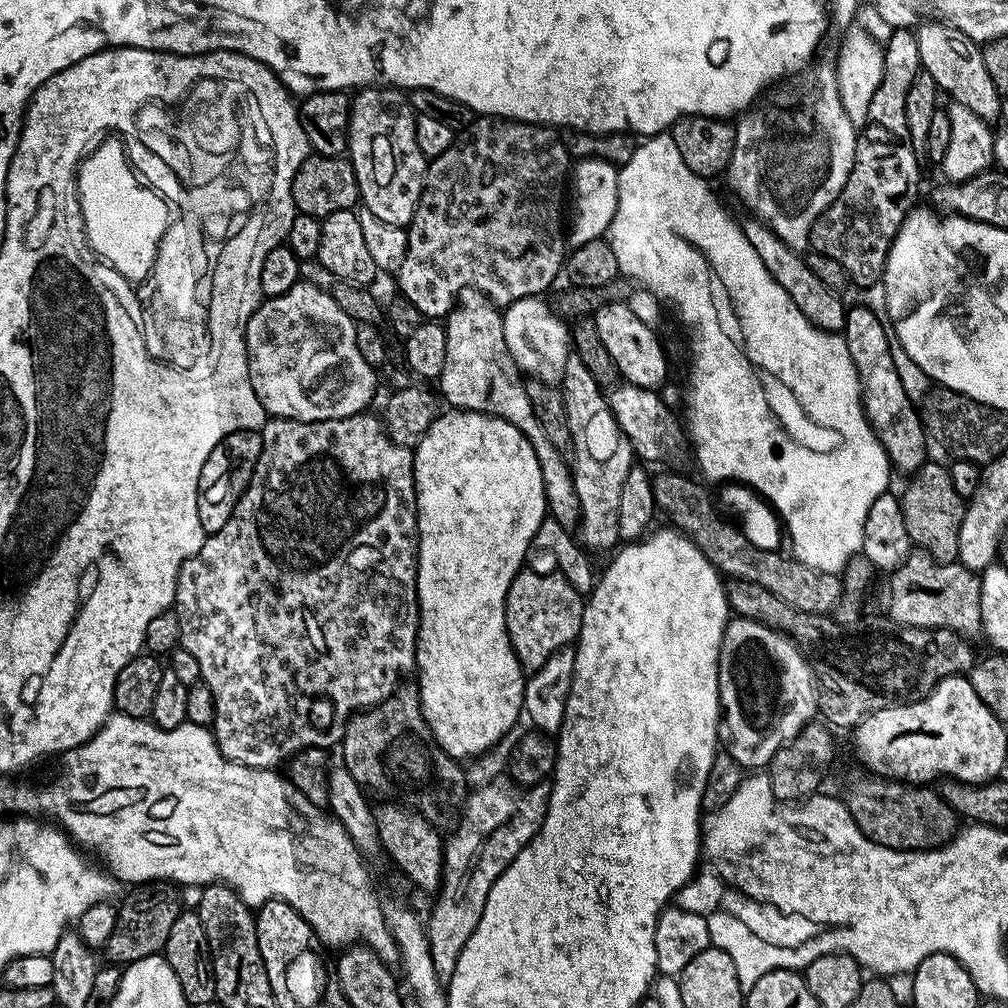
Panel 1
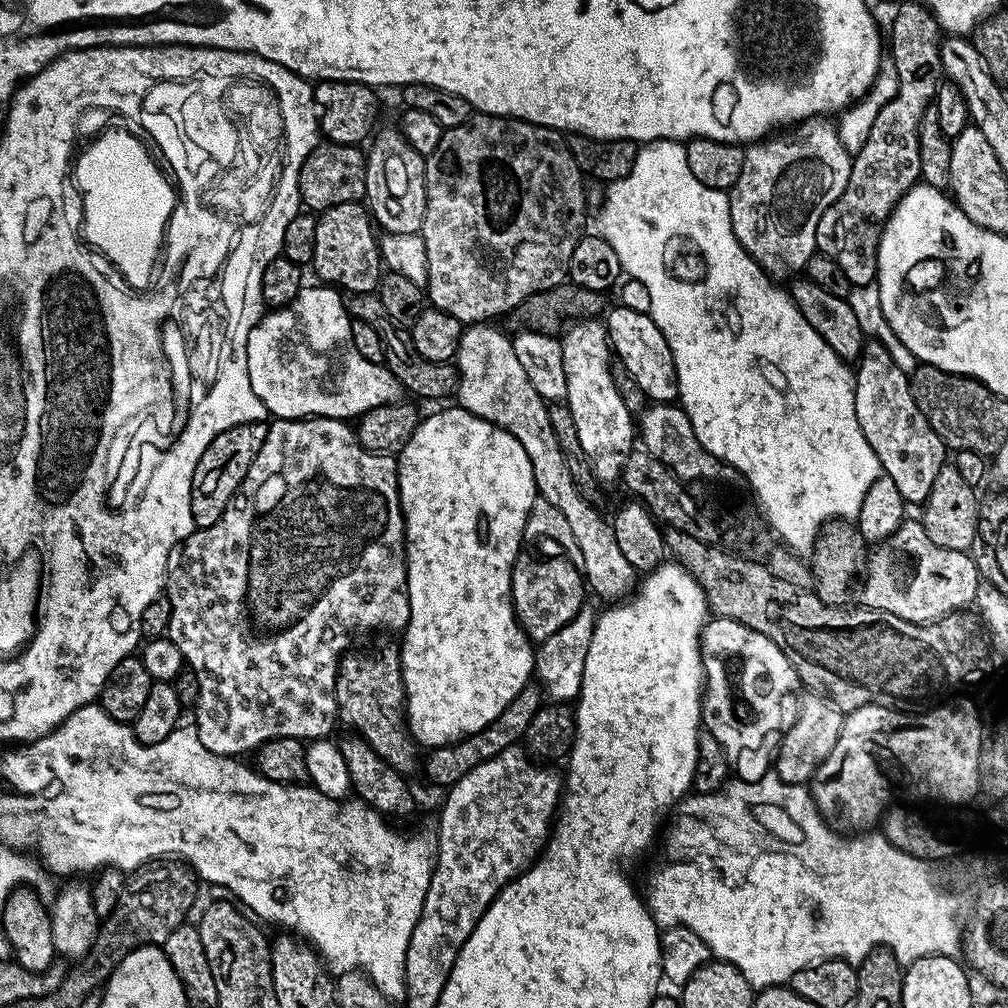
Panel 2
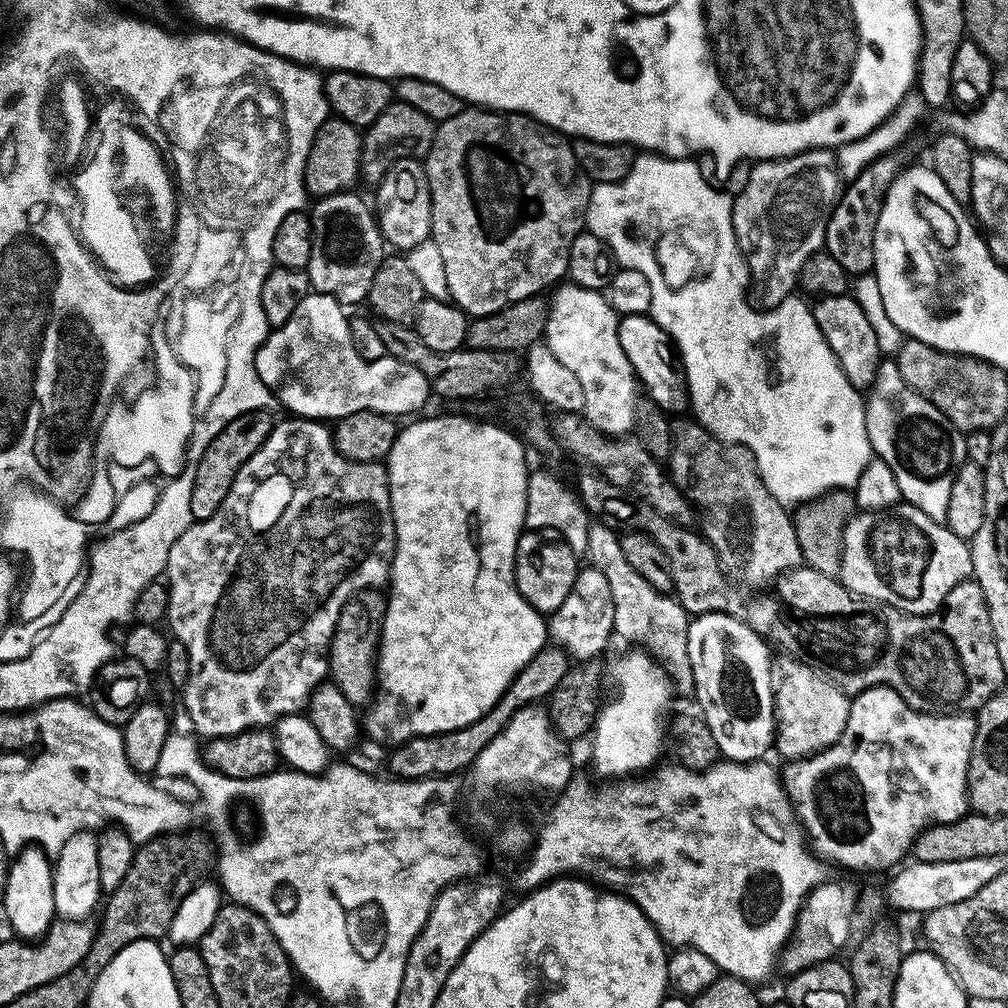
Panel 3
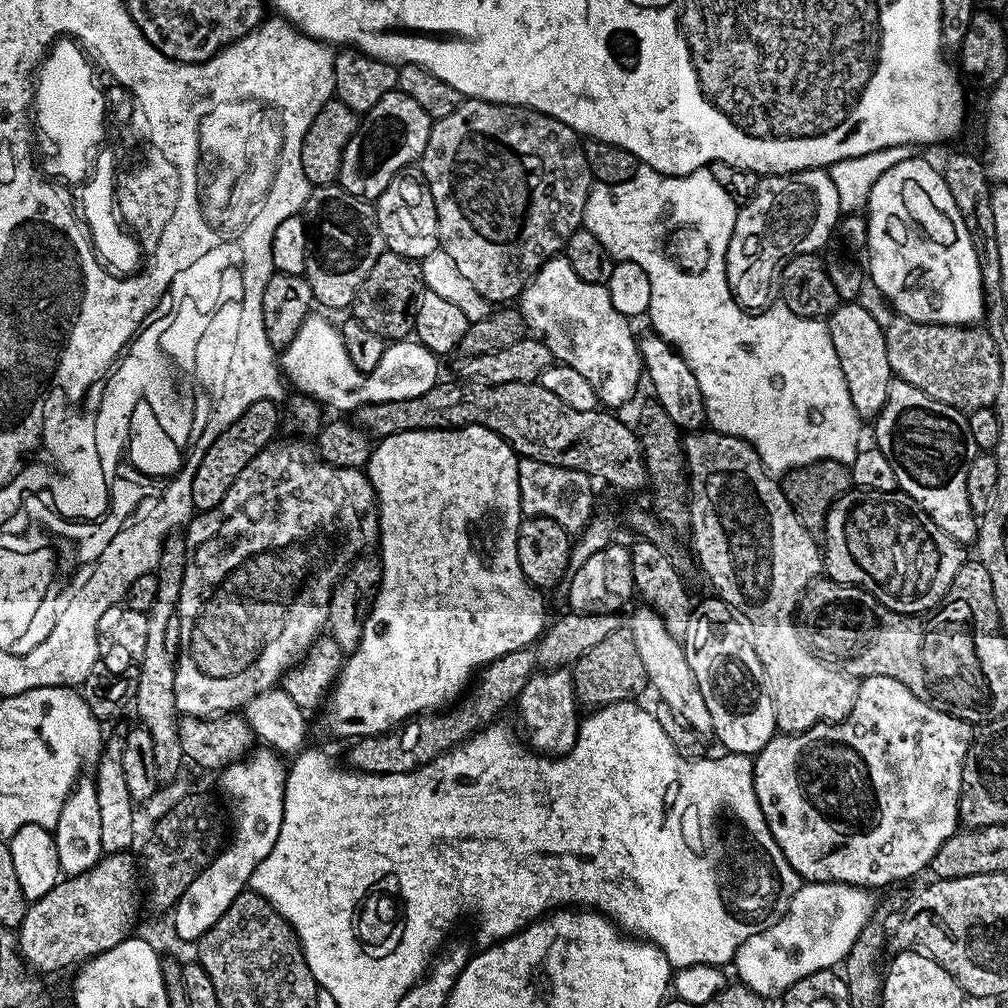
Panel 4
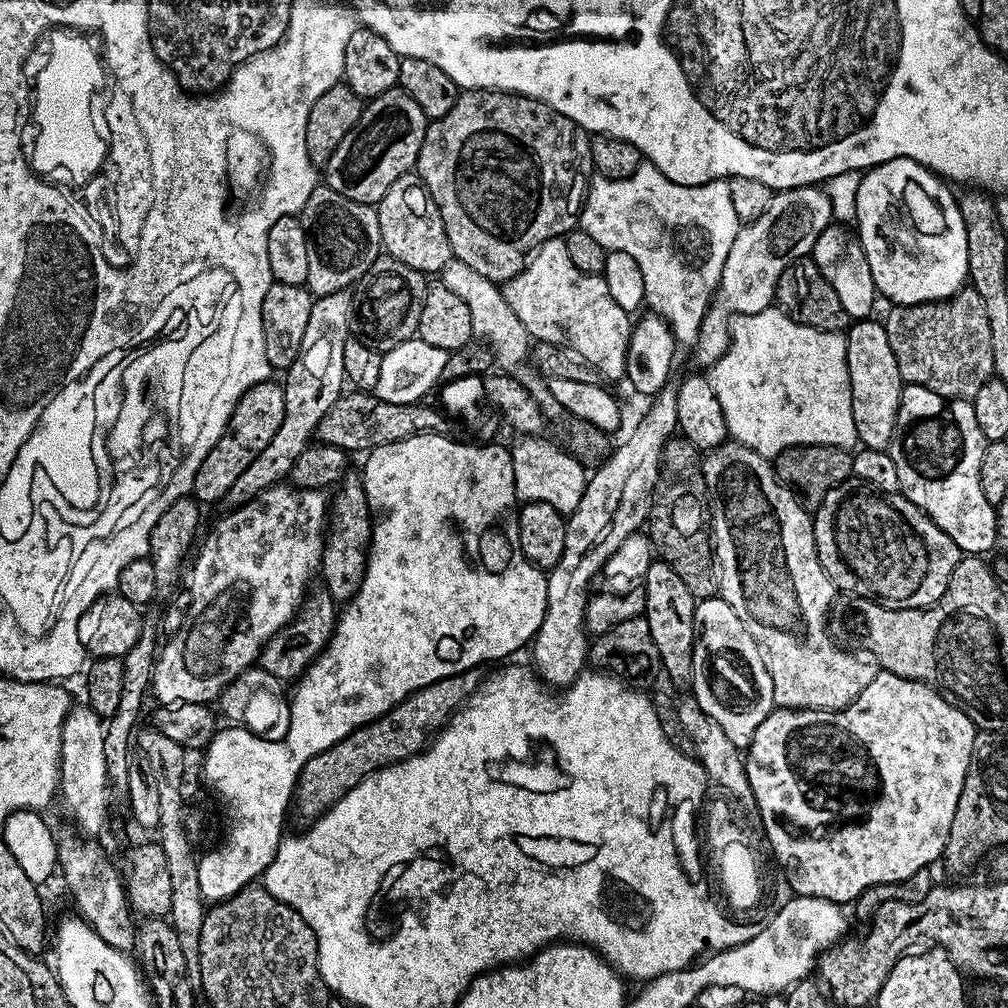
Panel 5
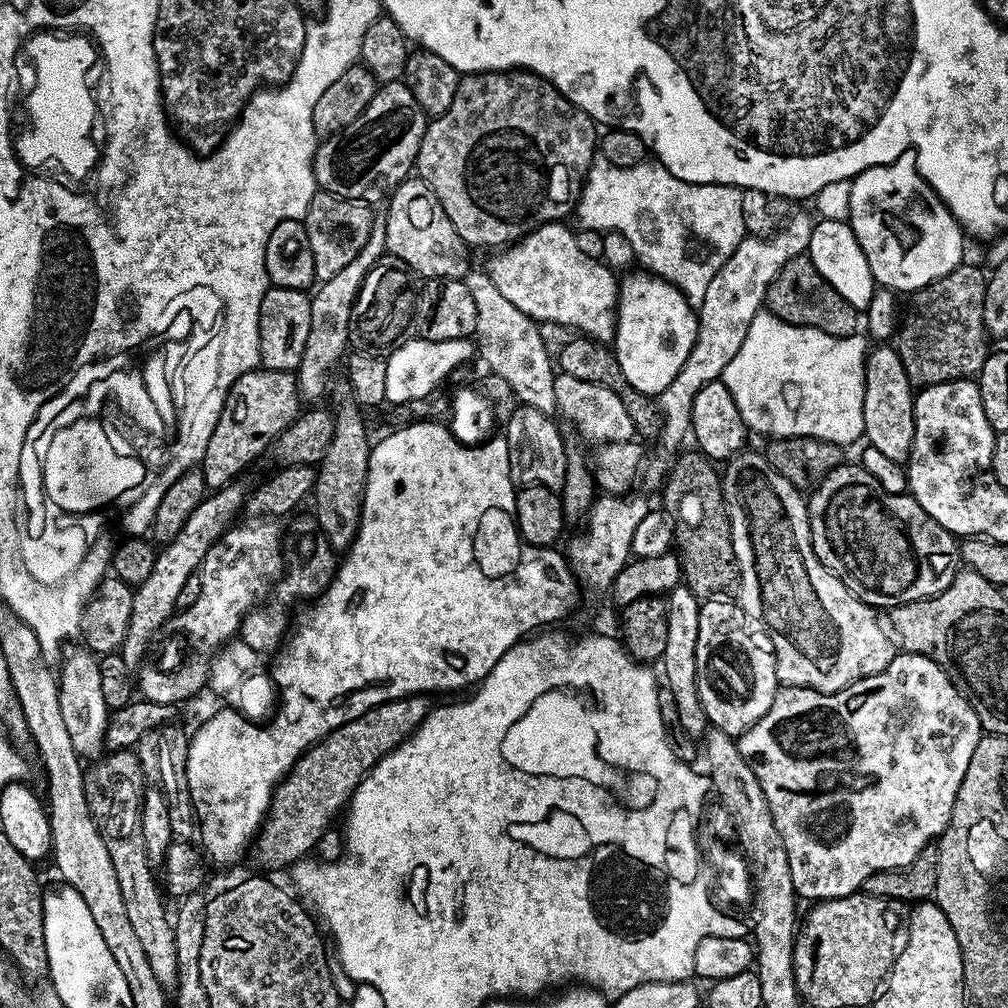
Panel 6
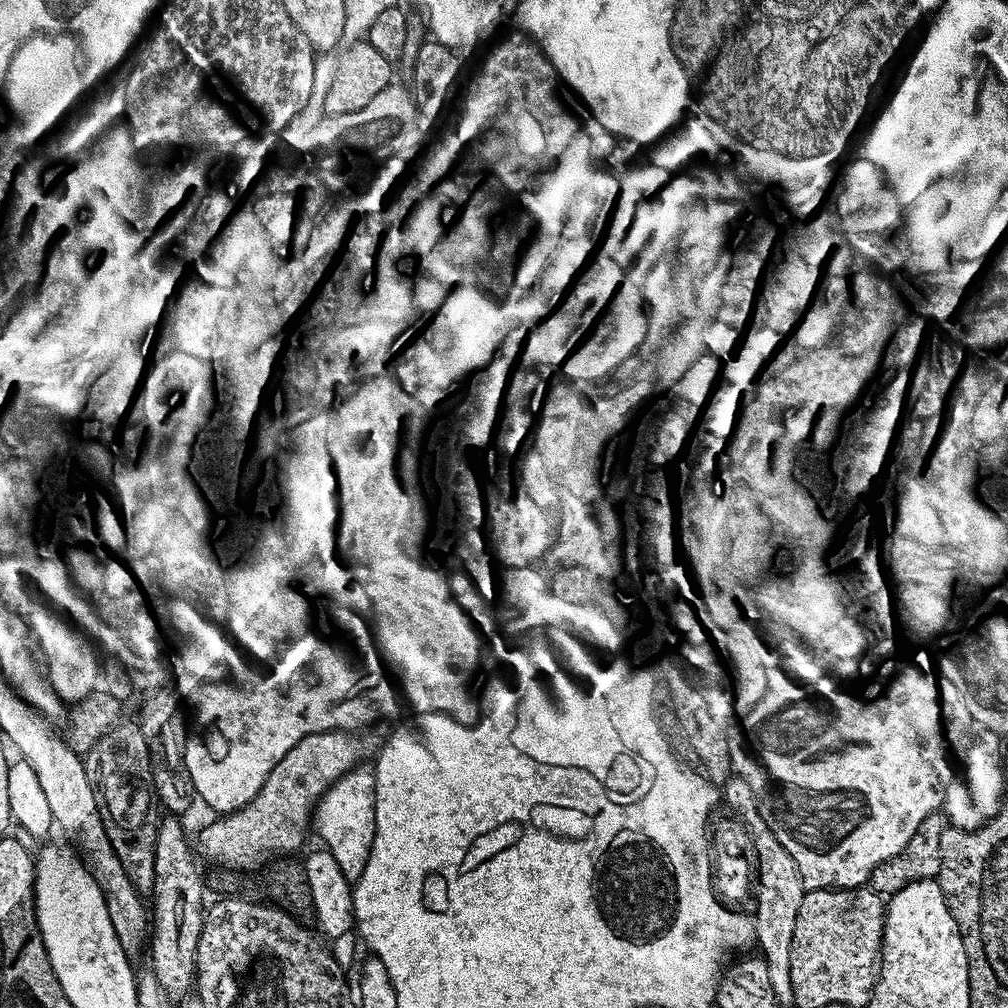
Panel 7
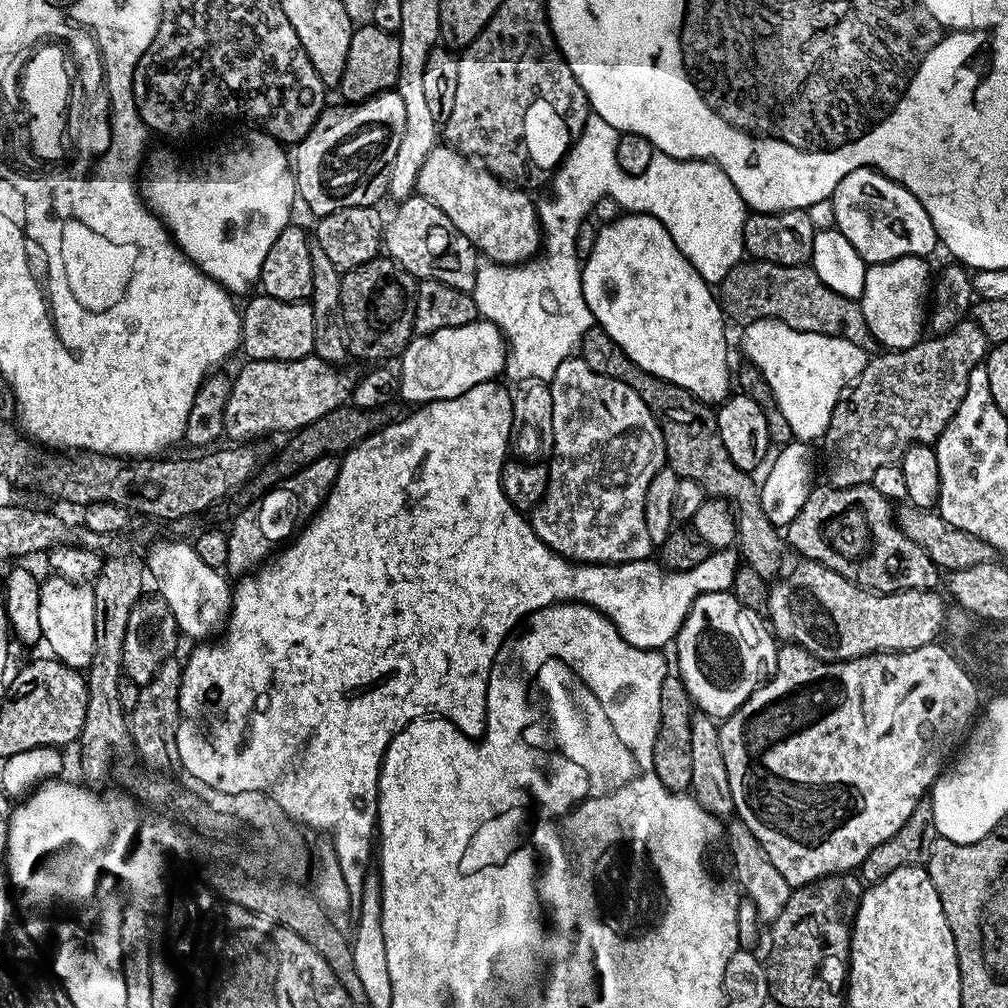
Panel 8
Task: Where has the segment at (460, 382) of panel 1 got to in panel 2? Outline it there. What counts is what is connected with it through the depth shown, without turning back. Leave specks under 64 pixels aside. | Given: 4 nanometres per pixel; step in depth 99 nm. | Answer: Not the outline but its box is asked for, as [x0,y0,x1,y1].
[454,322,638,602]

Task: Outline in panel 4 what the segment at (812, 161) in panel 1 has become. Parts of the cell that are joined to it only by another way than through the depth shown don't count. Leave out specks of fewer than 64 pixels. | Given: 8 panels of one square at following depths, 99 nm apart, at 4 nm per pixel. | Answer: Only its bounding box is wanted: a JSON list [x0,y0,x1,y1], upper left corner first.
[724,168,842,310]

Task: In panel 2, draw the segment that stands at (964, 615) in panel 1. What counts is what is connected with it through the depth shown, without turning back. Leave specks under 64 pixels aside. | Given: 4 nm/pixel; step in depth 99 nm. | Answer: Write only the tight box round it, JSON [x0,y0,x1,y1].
[862,518,982,624]

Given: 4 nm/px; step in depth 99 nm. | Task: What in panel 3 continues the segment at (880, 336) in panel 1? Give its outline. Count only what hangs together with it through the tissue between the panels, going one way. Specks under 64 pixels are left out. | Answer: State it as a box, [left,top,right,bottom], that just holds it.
[864,358,966,521]

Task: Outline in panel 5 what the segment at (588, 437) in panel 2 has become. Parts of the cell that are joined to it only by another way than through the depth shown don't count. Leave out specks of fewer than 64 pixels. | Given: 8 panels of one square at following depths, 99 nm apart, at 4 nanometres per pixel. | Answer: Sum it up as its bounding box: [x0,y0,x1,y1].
[502,238,633,381]

